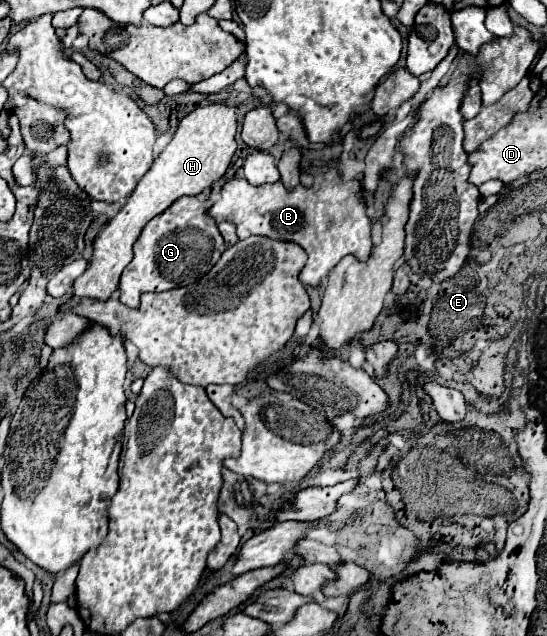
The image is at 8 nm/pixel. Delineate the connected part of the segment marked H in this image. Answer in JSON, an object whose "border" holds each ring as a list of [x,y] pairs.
{"border":[[[210,104],[198,106],[190,114],[186,114],[172,138],[172,142],[162,150],[148,176],[140,180],[134,194],[128,198],[126,206],[114,216],[114,220],[104,228],[104,232],[94,240],[94,260],[90,268],[72,284],[72,296],[62,306],[60,312],[74,312],[82,300],[108,300],[116,288],[122,270],[132,260],[132,246],[138,240],[142,228],[160,212],[164,212],[174,200],[186,194],[200,194],[218,182],[232,164],[232,158],[238,150],[236,144],[238,130],[238,114],[234,106],[228,104]]]}

